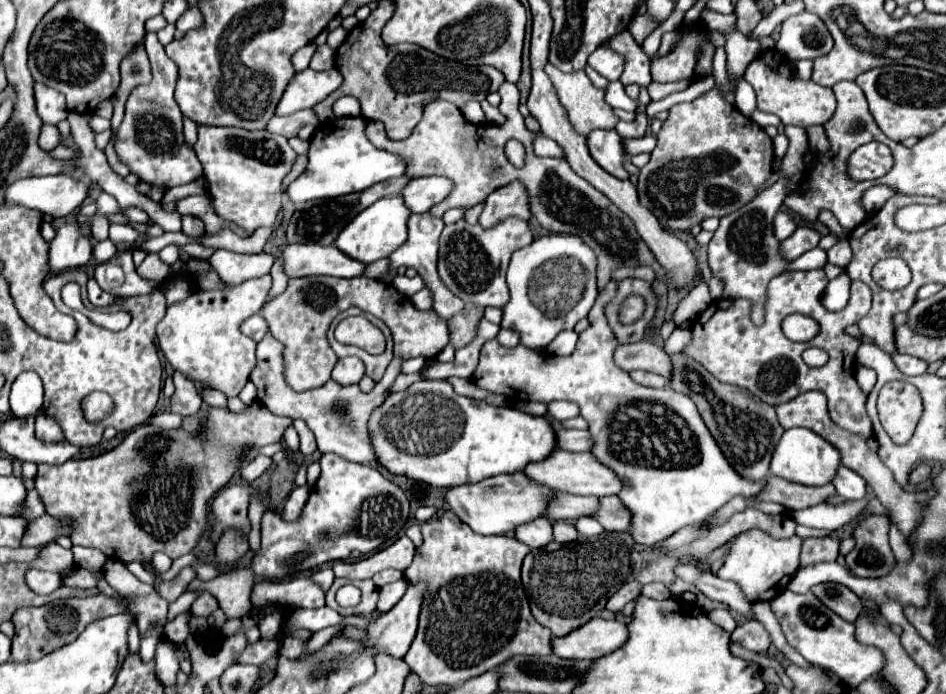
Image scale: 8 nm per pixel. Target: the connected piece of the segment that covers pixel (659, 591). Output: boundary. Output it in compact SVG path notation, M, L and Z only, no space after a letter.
M662 583L644 585L644 587L642 587L642 595L650 597L650 599L670 599L670 597L674 597Z

